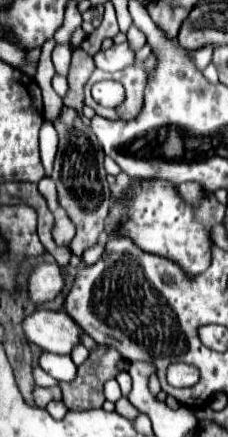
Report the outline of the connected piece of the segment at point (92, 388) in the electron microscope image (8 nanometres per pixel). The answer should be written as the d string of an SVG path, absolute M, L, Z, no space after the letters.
M96 344L84 364L78 366L76 378L72 382L60 382L62 400L70 410L90 410L102 408L104 404L104 384L118 376L120 352L112 346Z

